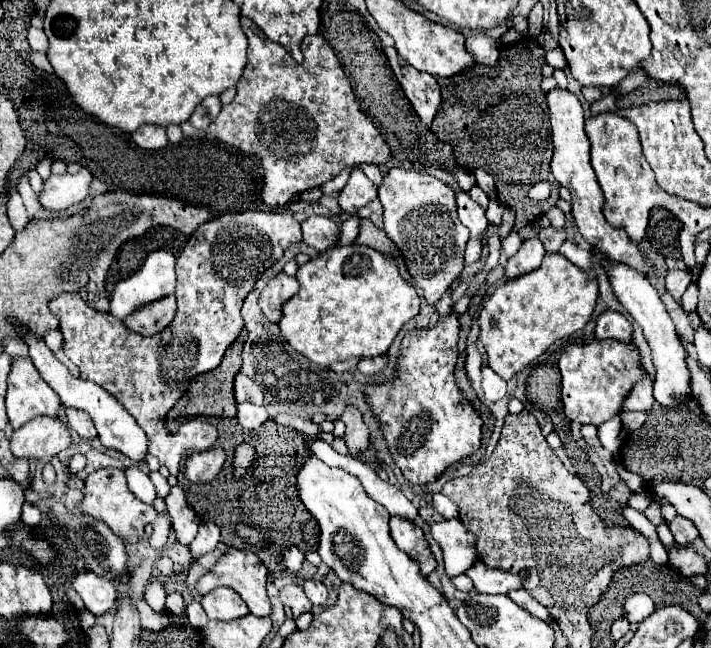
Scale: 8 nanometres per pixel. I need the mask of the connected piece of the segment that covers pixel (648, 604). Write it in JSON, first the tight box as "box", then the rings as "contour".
{"box":[625,594,655,624],"contour":[[[633,594],[625,602],[625,618],[629,622],[635,622],[635,624],[639,624],[647,616],[651,616],[653,610],[655,610],[653,600],[649,596],[645,596],[645,594]]]}

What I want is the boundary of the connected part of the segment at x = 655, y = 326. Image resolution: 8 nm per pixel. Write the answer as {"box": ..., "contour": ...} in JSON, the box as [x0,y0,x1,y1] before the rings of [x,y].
{"box":[591,250,691,406],"contour":[[[591,250],[593,256],[597,258],[597,262],[601,264],[601,268],[605,270],[609,284],[613,288],[615,298],[623,304],[623,308],[627,310],[627,314],[643,328],[643,334],[651,346],[653,352],[653,364],[657,370],[657,378],[653,382],[653,396],[661,406],[677,406],[683,398],[689,396],[691,386],[689,386],[689,370],[685,366],[685,350],[683,344],[675,332],[675,324],[669,318],[657,290],[653,288],[653,284],[649,282],[647,276],[643,276],[639,270],[627,266],[627,264],[617,264],[611,258],[605,258],[601,254],[601,250]]]}

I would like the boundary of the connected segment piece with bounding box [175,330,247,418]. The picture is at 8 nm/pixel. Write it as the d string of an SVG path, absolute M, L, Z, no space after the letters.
M245 330L239 334L239 338L229 346L229 350L223 356L223 362L213 370L213 372L205 372L201 376L197 376L187 394L181 396L181 400L175 404L175 418L195 418L195 416L227 416L233 418L237 412L237 402L233 398L233 378L235 374L241 370L241 350L245 344Z

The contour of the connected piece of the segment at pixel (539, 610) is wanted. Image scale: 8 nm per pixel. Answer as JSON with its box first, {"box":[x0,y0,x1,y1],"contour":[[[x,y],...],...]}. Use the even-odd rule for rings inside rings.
{"box":[509,590,557,624],"contour":[[[513,590],[511,594],[509,594],[509,598],[517,604],[517,606],[521,606],[521,608],[525,608],[527,612],[531,612],[533,616],[537,616],[537,618],[541,618],[541,620],[545,620],[545,622],[549,622],[549,624],[557,624],[557,620],[549,614],[549,610],[545,610],[545,606],[541,606],[527,590]]]}

